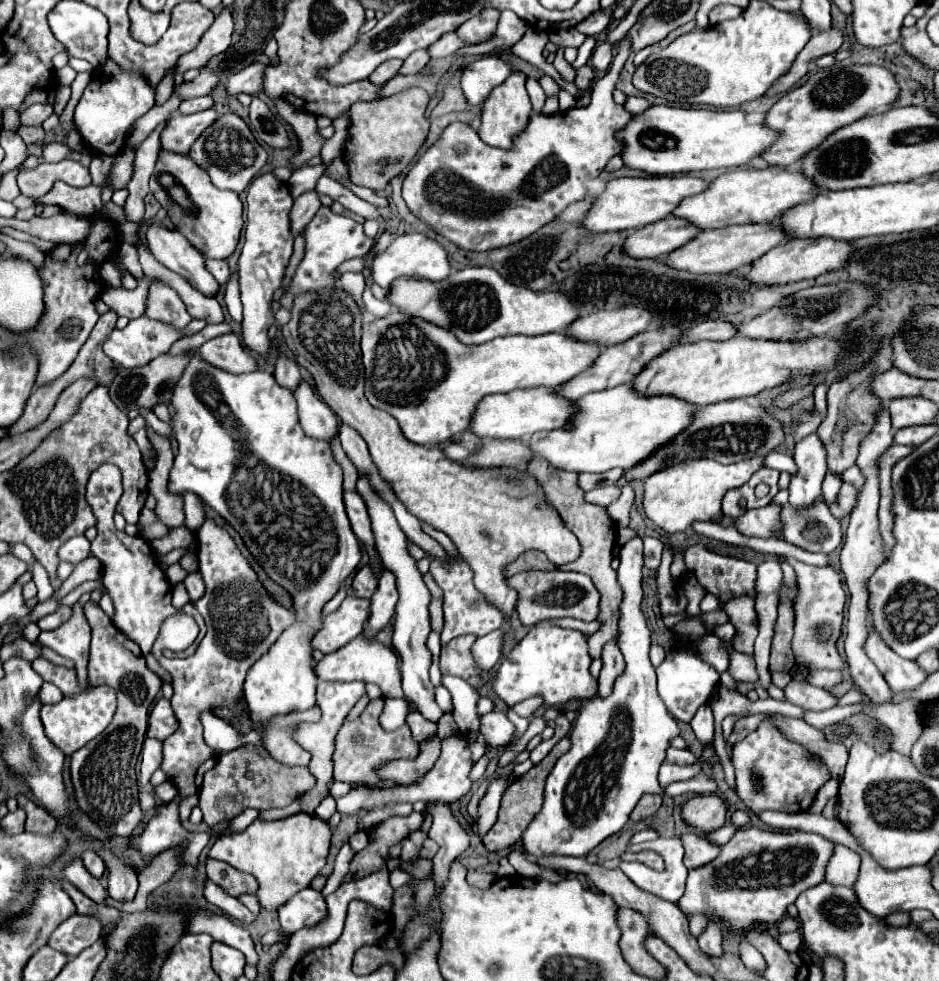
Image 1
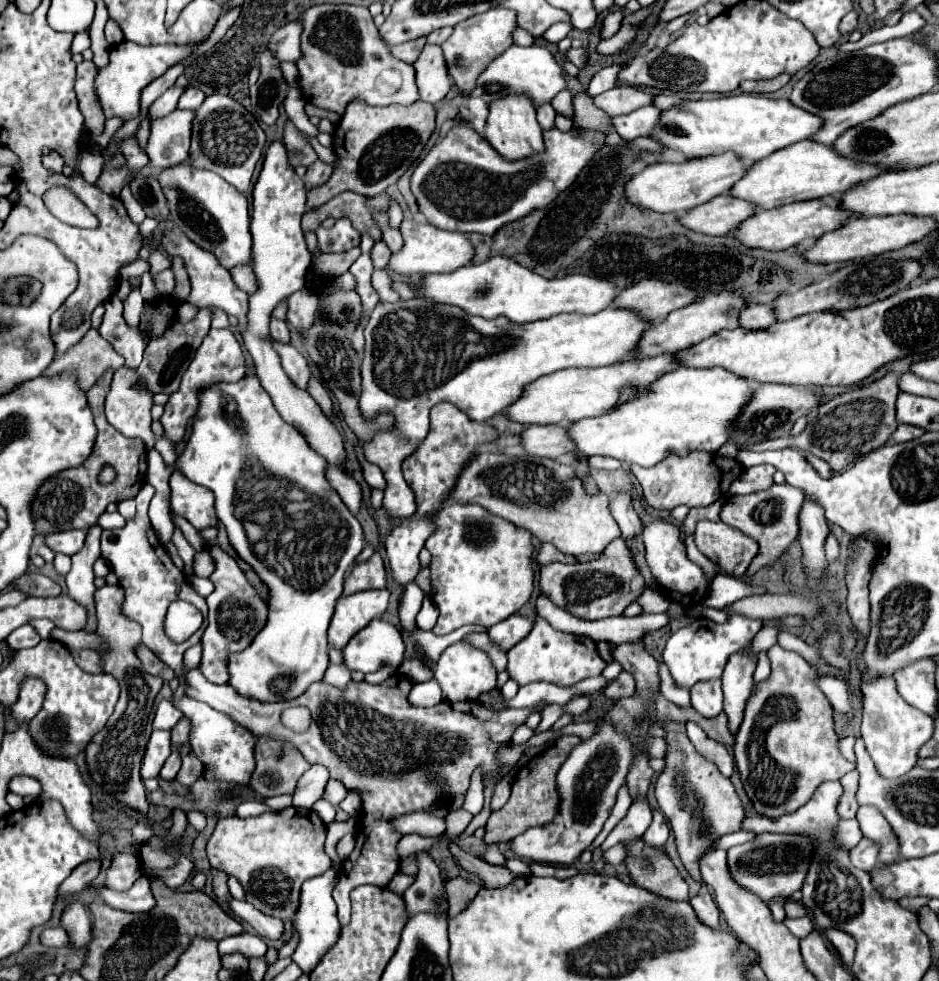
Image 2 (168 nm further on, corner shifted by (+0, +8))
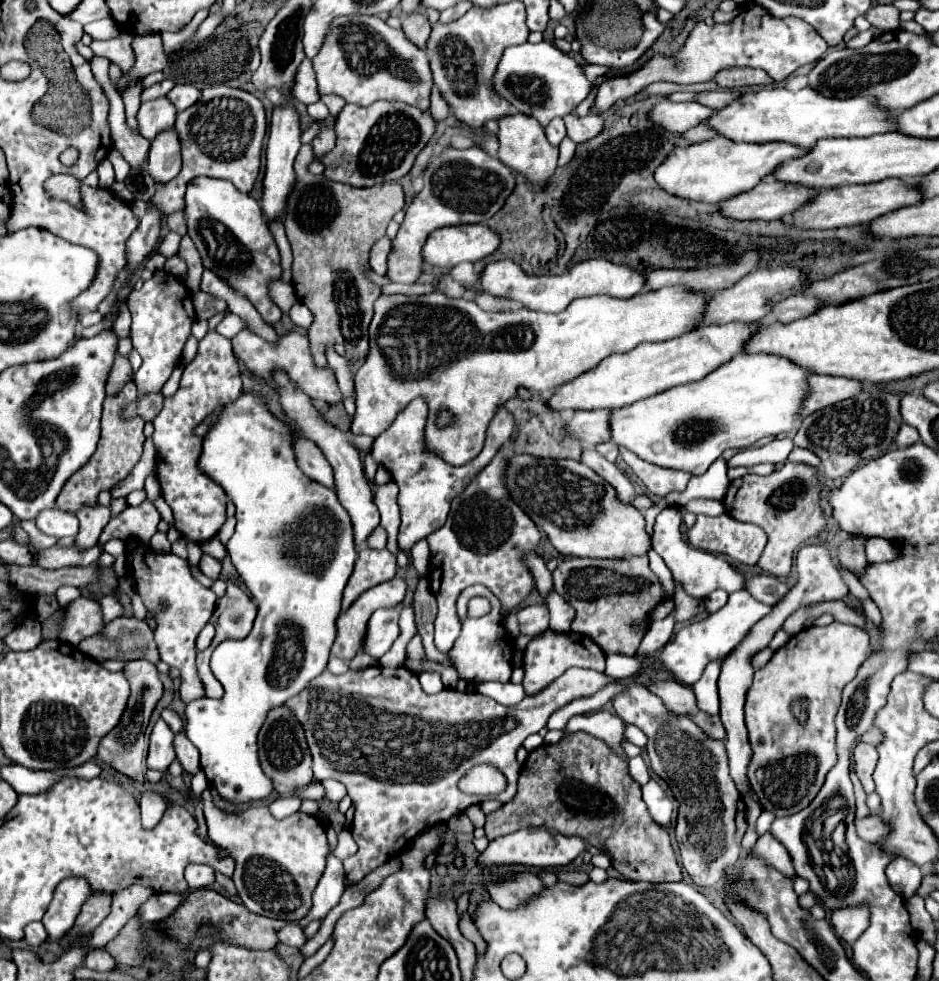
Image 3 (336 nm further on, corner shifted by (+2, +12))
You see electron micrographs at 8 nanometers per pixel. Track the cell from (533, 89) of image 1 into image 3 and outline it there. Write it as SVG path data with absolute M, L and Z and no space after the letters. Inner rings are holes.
M561 118L553 120L553 124L549 124L549 128L545 128L545 134L547 134L547 140L549 140L553 146L559 146L561 140L567 136L565 122L563 122Z

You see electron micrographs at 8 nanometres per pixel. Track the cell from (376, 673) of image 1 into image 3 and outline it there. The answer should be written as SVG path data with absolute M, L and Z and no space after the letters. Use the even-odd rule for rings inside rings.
M399 608L373 612L365 636L365 648L361 652L381 658L399 636Z

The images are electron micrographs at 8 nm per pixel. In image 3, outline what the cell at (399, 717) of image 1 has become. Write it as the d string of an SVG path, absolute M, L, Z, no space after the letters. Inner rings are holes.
M423 672L419 676L419 682L421 682L421 688L427 694L437 694L437 692L441 692L445 688L443 682L441 682L441 674L439 672Z

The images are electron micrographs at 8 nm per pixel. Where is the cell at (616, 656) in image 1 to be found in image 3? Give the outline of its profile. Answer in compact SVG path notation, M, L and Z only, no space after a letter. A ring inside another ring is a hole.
M631 684L629 690L613 700L615 712L621 720L635 724L647 734L647 754L651 758L651 768L655 774L659 774L663 780L667 780L671 792L679 800L679 818L677 818L677 842L681 850L681 864L693 878L697 886L717 886L729 866L733 866L741 856L741 838L747 830L745 822L745 804L741 794L737 792L727 766L727 754L725 754L725 742L715 740L707 736L691 718L679 716L679 714L667 714L671 710L665 708L663 700L651 694L645 686Z

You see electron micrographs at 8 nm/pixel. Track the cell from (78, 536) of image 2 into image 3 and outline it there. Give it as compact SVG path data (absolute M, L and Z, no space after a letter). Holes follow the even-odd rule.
M49 508L39 512L39 516L35 518L37 528L41 528L41 532L49 534L49 536L57 536L57 538L65 538L65 536L75 536L79 532L79 524L73 512L63 512L59 508Z

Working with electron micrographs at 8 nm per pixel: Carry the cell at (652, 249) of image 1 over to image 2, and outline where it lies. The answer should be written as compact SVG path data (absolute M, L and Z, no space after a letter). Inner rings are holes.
M721 194L681 214L679 224L705 236L725 236L733 232L735 226L739 226L747 216L751 216L753 210L755 210L753 204Z

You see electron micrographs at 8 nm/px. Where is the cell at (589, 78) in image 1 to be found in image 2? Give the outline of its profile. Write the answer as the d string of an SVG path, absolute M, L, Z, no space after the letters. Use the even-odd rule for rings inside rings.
M571 48L571 50L567 52L567 56L569 56L569 60L581 70L581 68L587 64L589 52L587 52L587 48Z

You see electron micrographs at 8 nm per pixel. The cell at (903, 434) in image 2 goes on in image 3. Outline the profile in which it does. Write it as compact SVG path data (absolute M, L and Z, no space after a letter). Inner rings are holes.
M901 424L901 430L899 430L897 438L895 438L897 446L899 446L899 448L905 448L905 446L911 446L911 444L915 444L917 440L919 440L919 432L917 432L913 426Z

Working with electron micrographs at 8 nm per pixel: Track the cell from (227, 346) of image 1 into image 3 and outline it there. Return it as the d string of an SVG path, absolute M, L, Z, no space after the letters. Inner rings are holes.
M209 332L199 342L195 360L185 366L179 390L173 396L165 398L163 410L153 420L153 444L157 450L155 476L161 486L161 496L173 510L173 524L185 540L197 544L211 540L227 520L227 494L215 480L211 480L207 474L199 470L197 462L201 456L203 438L197 436L193 430L211 412L225 408L227 404L235 402L241 394L241 372L237 360L233 360L231 340L217 336L217 332Z

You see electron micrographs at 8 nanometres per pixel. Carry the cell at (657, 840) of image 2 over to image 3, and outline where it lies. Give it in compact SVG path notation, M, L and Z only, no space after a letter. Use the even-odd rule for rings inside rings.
M651 778L645 786L643 786L643 800L651 812L651 816L659 822L669 826L671 824L671 816L673 816L673 802L669 800L667 792L661 788L661 784Z

